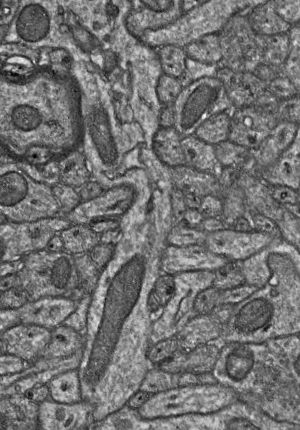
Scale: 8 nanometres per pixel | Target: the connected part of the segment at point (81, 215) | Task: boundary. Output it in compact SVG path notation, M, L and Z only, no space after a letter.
M126 185L106 189L106 191L89 201L81 201L74 209L63 214L72 225L89 225L101 217L118 216L126 212L134 200L134 190Z

